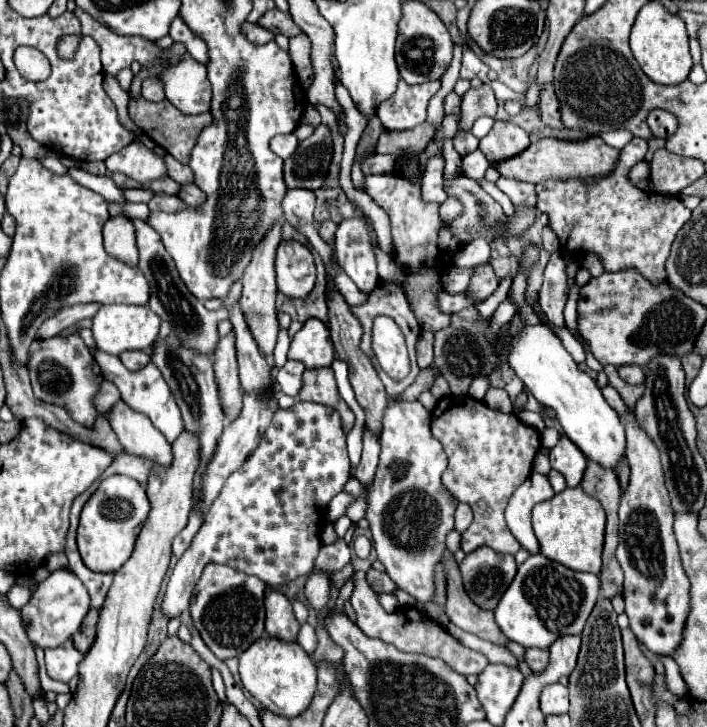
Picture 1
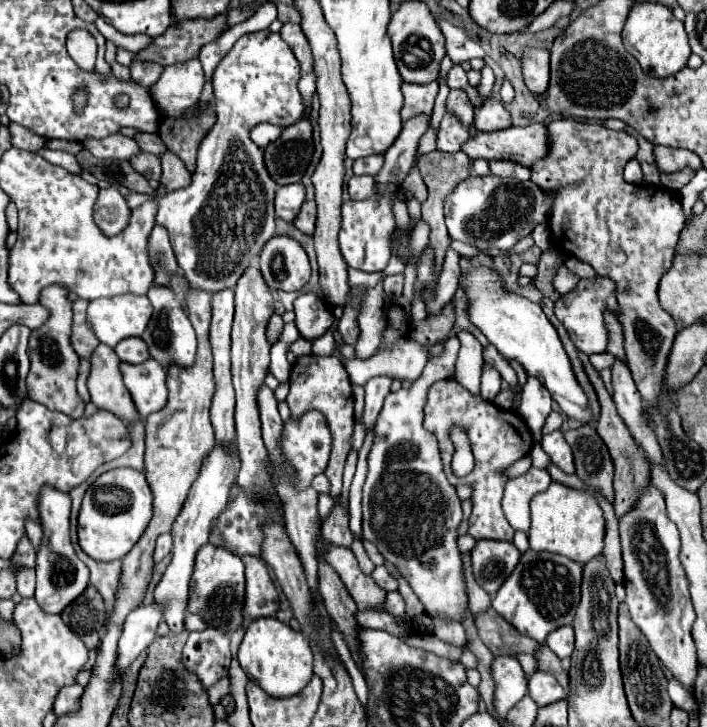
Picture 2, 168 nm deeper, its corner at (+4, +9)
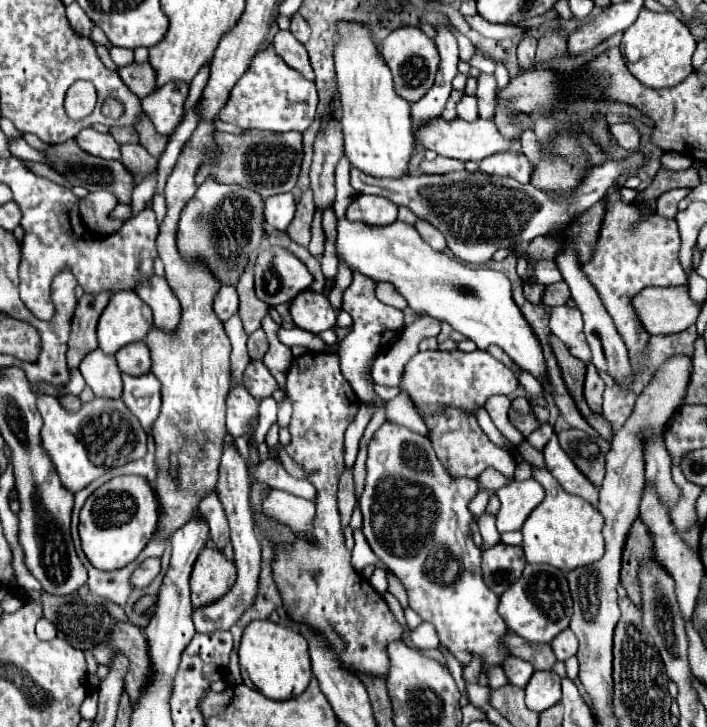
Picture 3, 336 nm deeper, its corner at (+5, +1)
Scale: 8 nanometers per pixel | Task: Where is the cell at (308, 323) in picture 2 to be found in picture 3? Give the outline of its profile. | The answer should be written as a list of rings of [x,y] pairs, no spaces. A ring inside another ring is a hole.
[[[304,290],[292,300],[290,314],[298,328],[312,334],[320,334],[336,326],[336,310],[328,302],[328,296],[312,290]]]

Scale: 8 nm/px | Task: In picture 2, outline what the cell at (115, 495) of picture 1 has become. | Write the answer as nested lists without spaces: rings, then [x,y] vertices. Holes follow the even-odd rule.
[[[117,468],[101,474],[85,492],[79,512],[79,544],[93,560],[119,560],[123,558],[145,532],[153,516],[153,494],[143,472],[133,468]]]

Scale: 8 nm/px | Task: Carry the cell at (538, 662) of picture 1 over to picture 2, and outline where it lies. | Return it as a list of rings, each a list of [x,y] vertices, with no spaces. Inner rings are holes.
[[[541,646],[541,650],[537,650],[535,658],[539,660],[539,670],[545,670],[545,672],[553,674],[569,696],[569,672],[561,668],[561,660],[547,646]]]

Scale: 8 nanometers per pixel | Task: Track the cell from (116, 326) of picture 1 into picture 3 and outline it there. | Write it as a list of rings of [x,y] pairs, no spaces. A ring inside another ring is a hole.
[[[136,292],[114,294],[98,320],[98,346],[104,354],[116,354],[122,346],[142,340],[152,328],[152,310],[138,298]]]

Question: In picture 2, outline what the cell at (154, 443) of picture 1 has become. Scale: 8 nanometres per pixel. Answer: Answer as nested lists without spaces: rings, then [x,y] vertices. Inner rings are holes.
[[[99,344],[91,354],[89,362],[91,372],[87,386],[93,404],[103,410],[113,410],[113,414],[119,414],[119,418],[125,418],[127,422],[139,420],[131,394],[123,384],[123,376],[119,370],[121,360],[117,358],[115,350],[105,344]]]

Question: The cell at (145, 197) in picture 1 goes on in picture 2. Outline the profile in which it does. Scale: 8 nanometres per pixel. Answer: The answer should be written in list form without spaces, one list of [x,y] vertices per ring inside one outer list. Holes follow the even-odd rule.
[[[100,181],[97,184],[101,190],[97,196],[95,208],[93,208],[93,218],[95,218],[95,224],[105,234],[113,236],[113,234],[119,234],[127,226],[131,210],[127,206],[125,198],[121,196],[119,188],[110,185],[109,182],[105,181]]]

